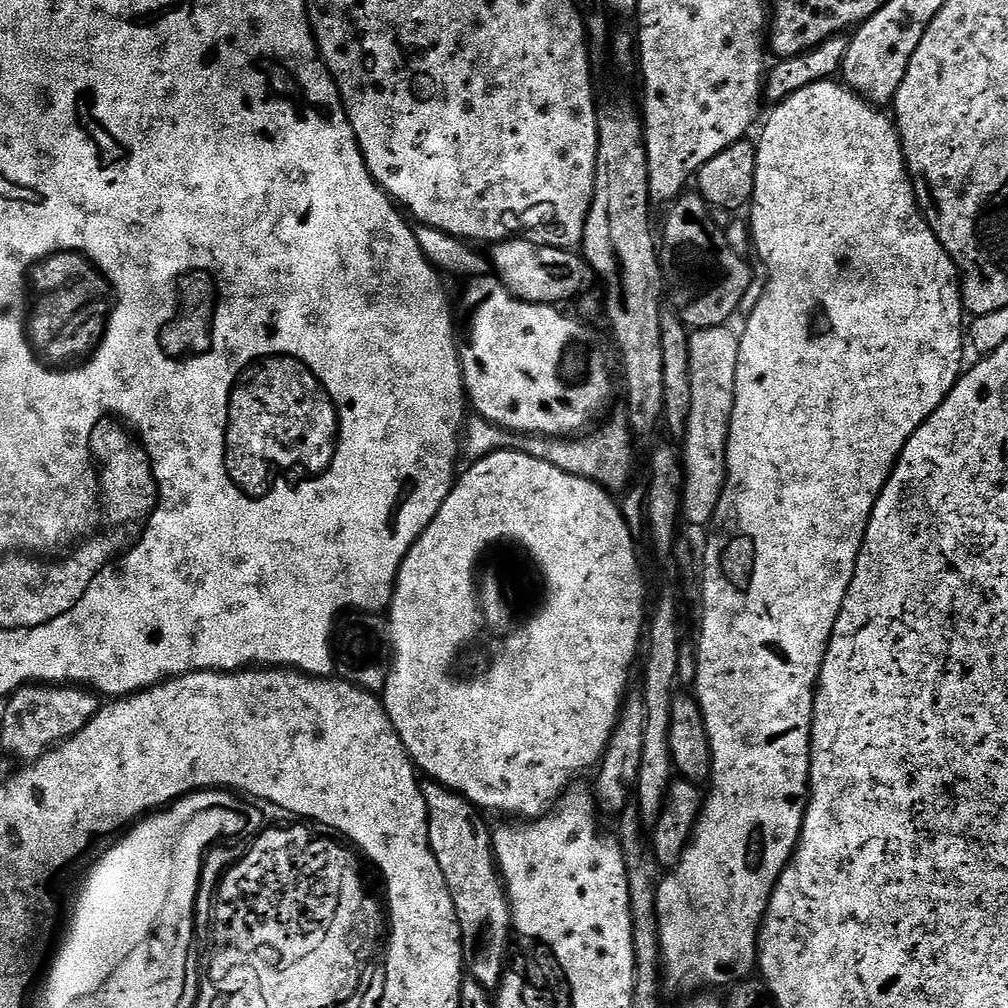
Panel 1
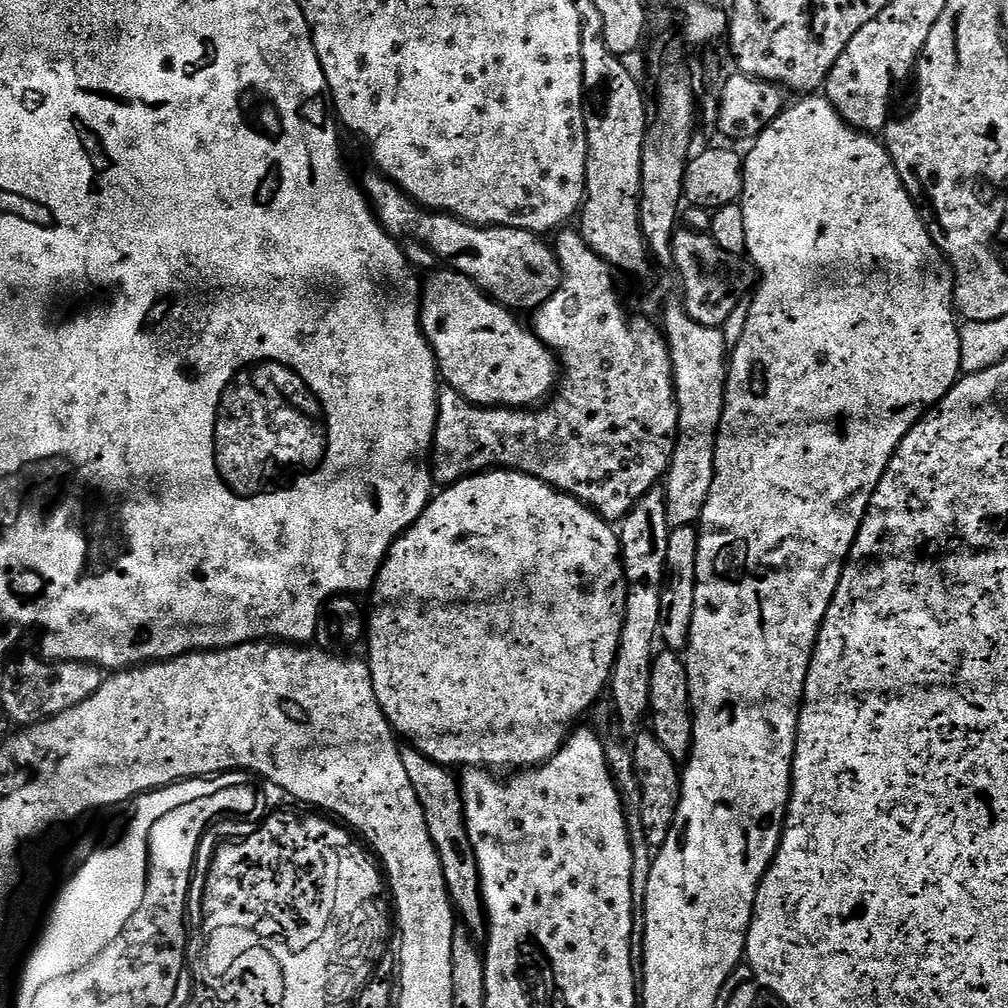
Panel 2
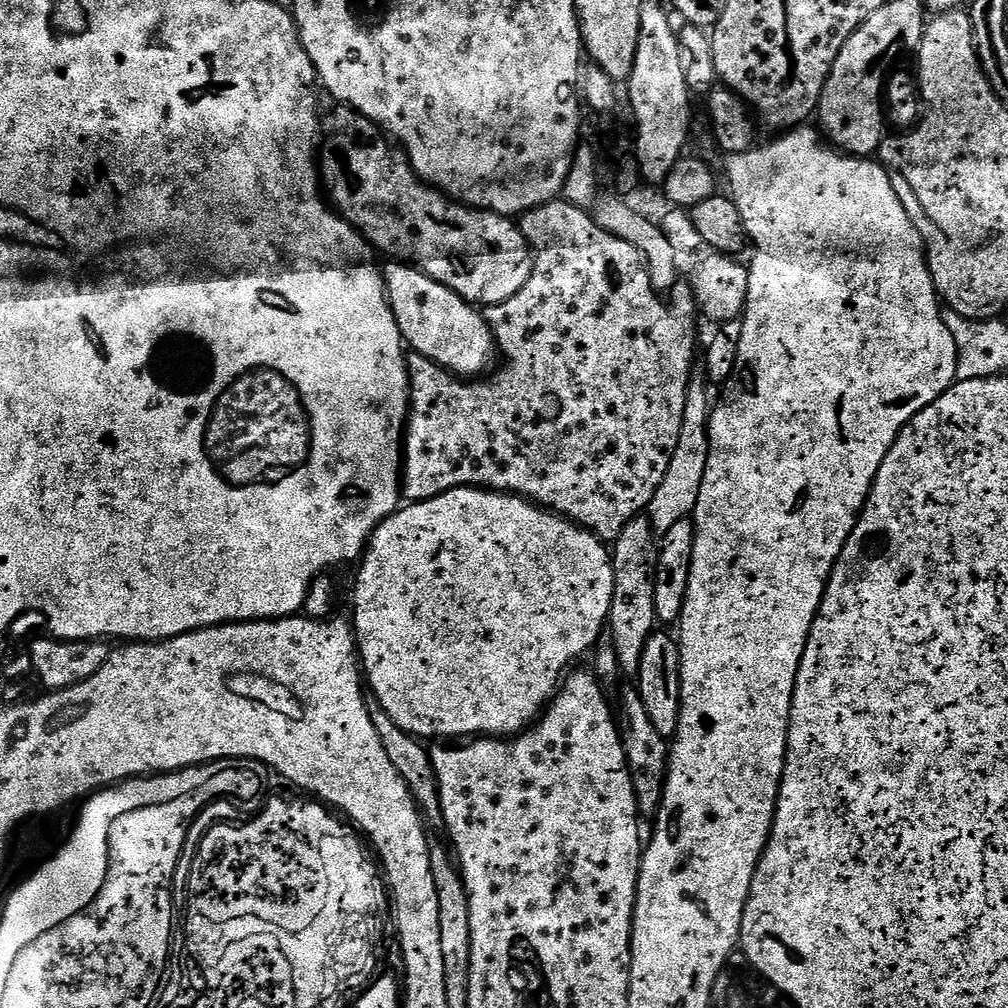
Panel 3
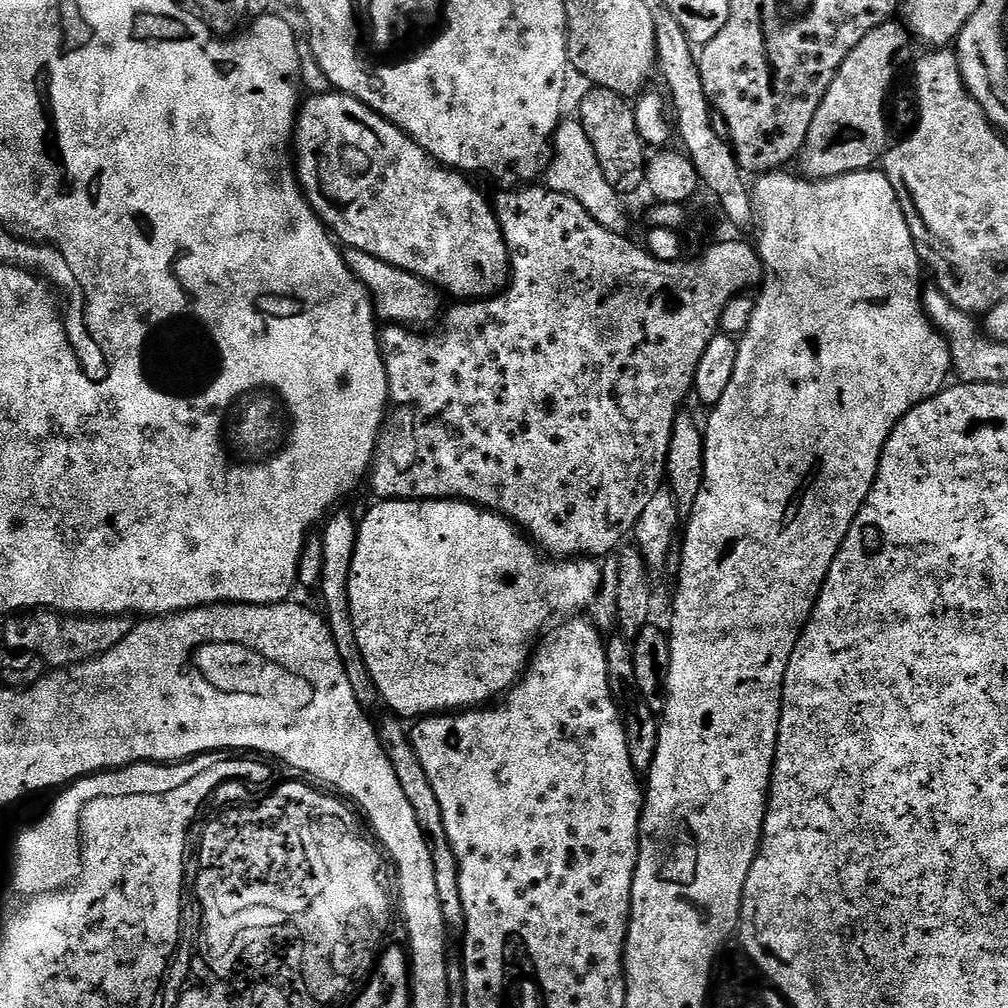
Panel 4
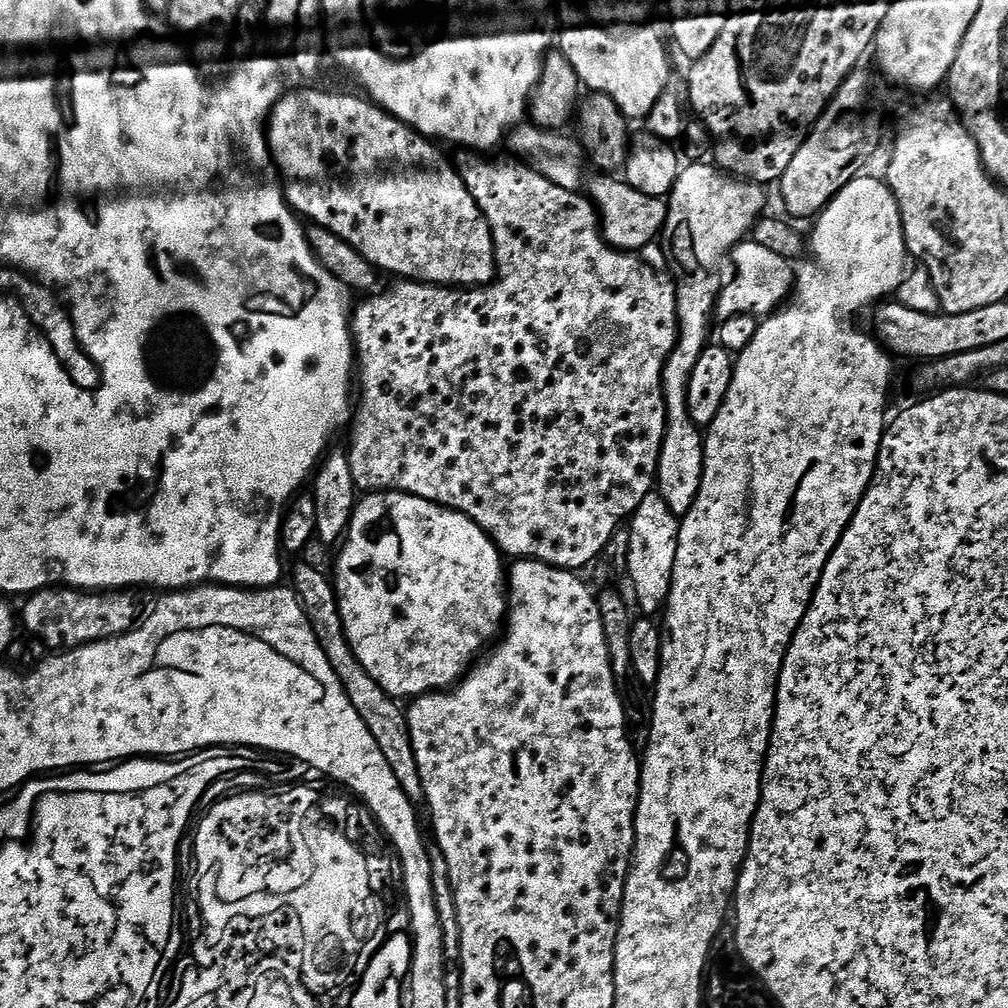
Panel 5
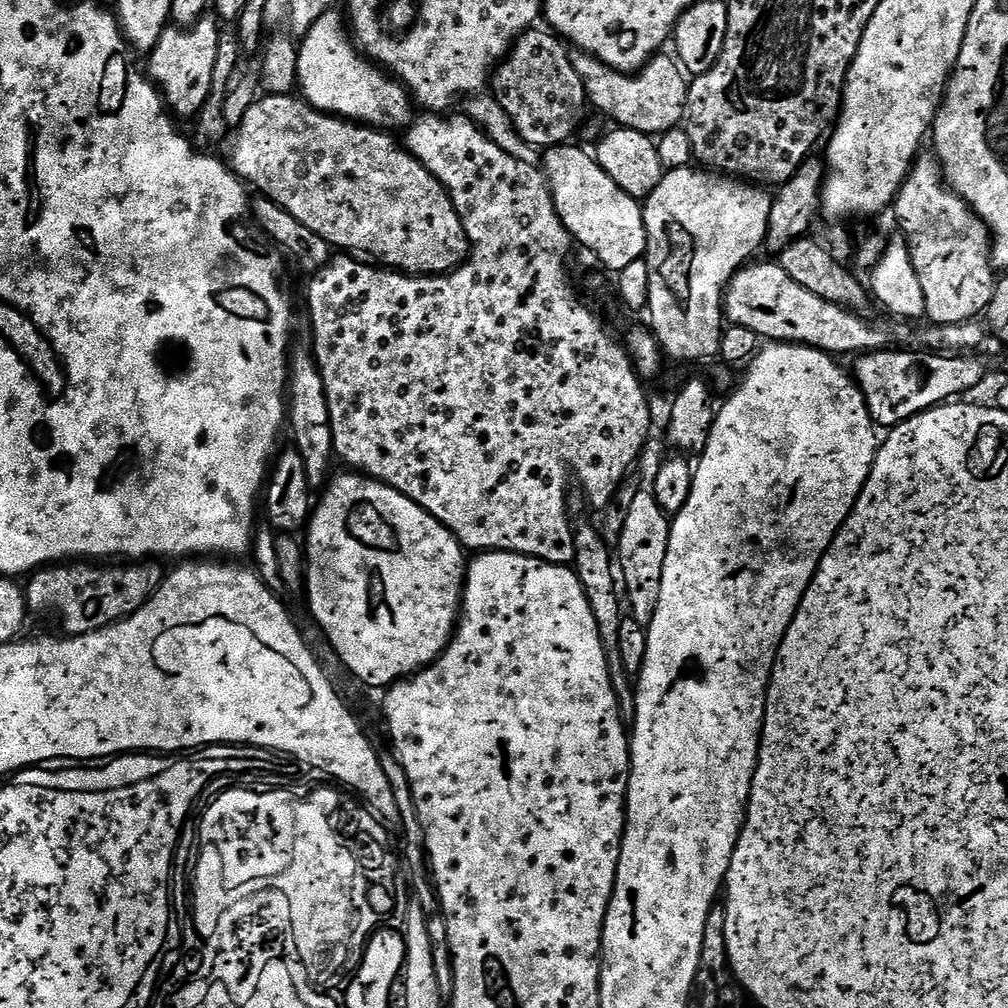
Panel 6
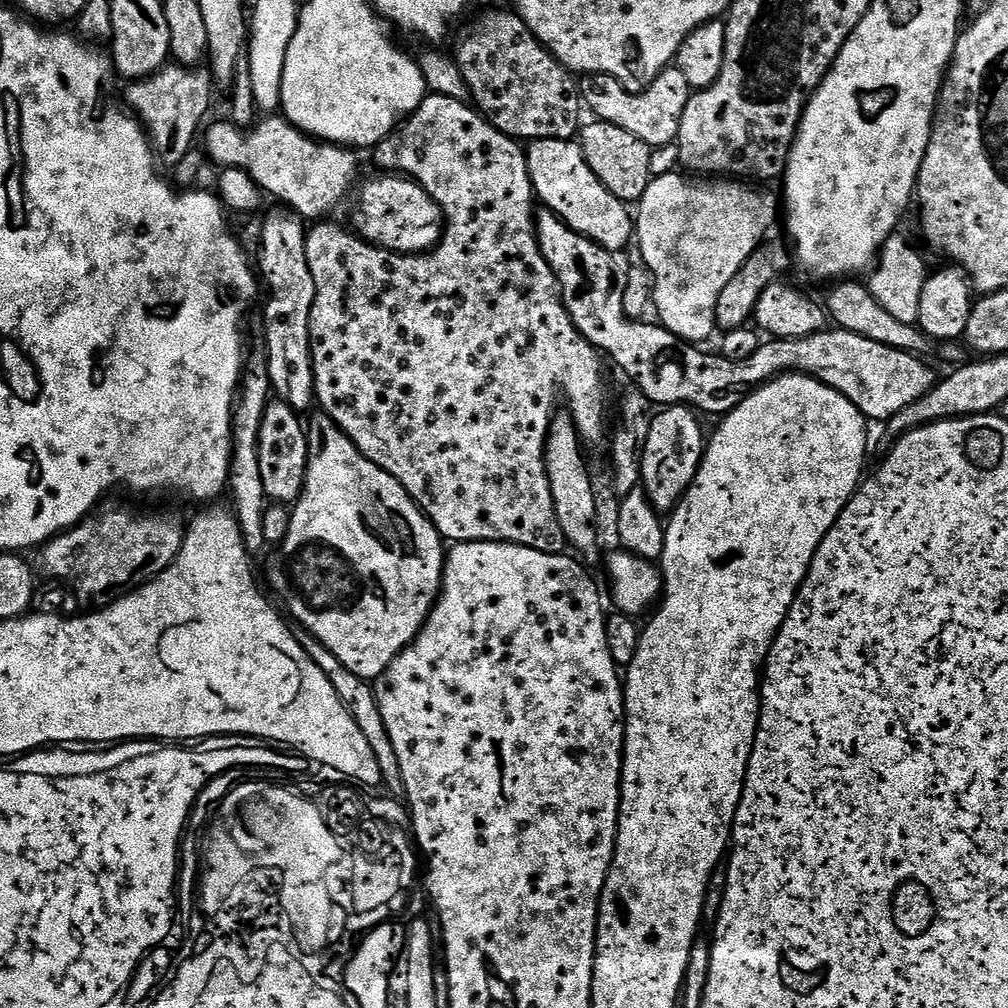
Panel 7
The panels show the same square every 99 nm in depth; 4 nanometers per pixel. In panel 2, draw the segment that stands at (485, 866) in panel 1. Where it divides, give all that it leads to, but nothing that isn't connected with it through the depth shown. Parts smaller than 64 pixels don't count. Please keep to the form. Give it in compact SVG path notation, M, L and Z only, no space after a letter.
M401 747L400 757L402 767L406 769L406 774L410 778L410 786L414 786L414 794L418 794L418 802L426 818L426 830L430 830L430 838L434 842L439 861L442 862L443 877L446 878L448 896L453 909L457 912L461 923L473 935L483 935L487 931L487 916L481 898L476 859L469 842L468 827L465 825L459 781L455 775L449 773L451 771L445 765L434 762L417 748Z

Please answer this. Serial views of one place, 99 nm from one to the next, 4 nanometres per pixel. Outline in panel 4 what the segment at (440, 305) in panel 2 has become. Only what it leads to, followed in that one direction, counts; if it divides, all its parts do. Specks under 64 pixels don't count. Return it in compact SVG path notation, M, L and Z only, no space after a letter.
M348 248L344 252L344 261L348 263L349 270L364 283L365 290L372 297L372 307L375 308L377 317L381 321L388 320L384 322L392 326L407 326L413 330L424 330L427 329L427 324L432 324L435 320L437 323L441 319L441 293L433 285L429 284L428 281L418 278L398 266L390 266L390 262L382 262L382 258L378 258L374 254L366 254L357 248Z

